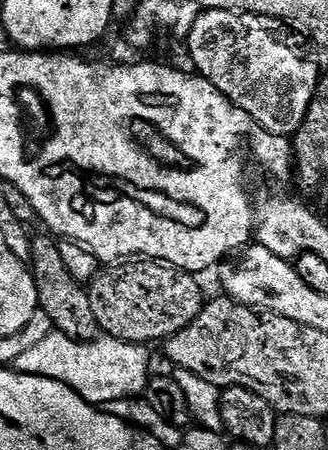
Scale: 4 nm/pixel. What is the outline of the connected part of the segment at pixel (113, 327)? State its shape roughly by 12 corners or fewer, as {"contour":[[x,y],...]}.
{"contour":[[156,260],[88,283],[108,337],[160,343],[205,306],[196,277]]}

